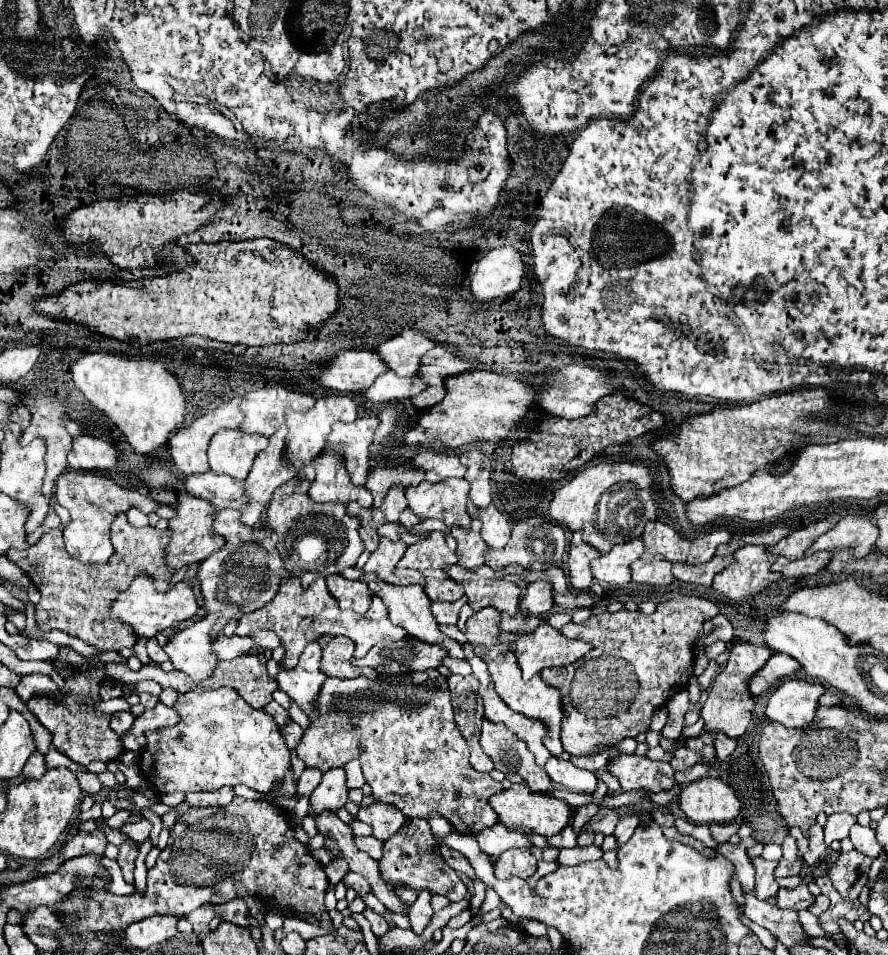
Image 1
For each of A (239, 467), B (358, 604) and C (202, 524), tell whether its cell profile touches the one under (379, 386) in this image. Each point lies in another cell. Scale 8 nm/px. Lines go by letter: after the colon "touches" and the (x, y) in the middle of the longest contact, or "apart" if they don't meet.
A: apart
B: apart
C: apart

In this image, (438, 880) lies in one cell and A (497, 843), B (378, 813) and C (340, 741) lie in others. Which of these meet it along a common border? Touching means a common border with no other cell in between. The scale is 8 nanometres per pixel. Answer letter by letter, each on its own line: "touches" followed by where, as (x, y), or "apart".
A: apart
B: touches (396, 831)
C: touches (416, 817)

